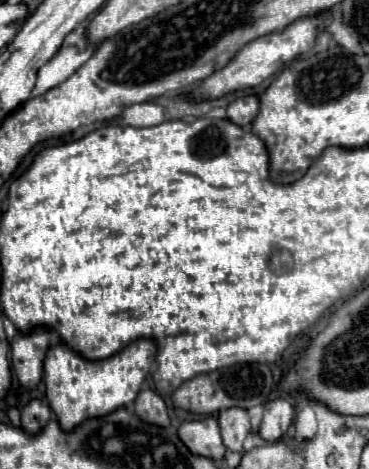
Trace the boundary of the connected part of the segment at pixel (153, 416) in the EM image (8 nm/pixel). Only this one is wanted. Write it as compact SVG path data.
M141 391L135 399L135 415L151 425L159 425L159 427L167 427L169 425L169 415L167 415L167 407L165 401L153 393L153 391Z

